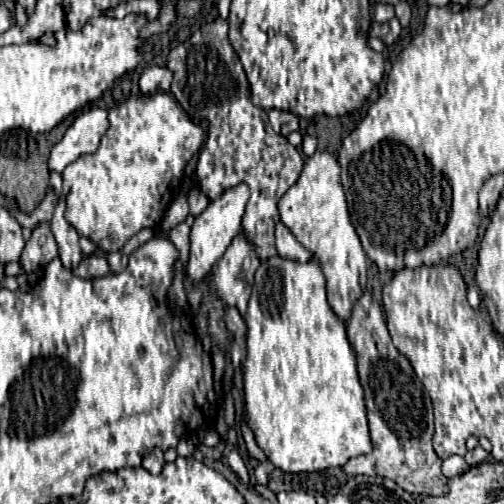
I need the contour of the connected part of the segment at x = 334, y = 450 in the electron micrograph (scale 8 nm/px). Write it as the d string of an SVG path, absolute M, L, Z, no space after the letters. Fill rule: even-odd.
M281 256L269 258L261 262L255 274L255 284L253 284L253 294L249 300L247 308L247 360L245 360L245 370L243 370L243 392L245 392L245 410L247 410L247 424L255 434L255 440L259 448L265 452L265 456L273 462L275 468L281 468L283 472L317 472L317 470L327 470L327 468L339 468L343 466L349 458L361 456L371 452L371 438L369 438L369 426L367 426L367 412L365 412L365 398L363 398L363 388L359 382L357 374L357 356L355 350L347 338L345 322L331 310L327 304L327 294L325 294L325 276L321 272L321 266L315 260L309 262L295 262L287 260Z

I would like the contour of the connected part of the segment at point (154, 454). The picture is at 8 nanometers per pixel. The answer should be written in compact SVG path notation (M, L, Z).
M159 448L151 450L145 458L143 458L143 468L149 472L149 474L159 474L161 468L163 468L165 460L163 460L163 452Z

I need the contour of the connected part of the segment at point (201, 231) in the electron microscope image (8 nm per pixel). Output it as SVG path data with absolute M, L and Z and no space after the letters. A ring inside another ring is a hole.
M241 182L239 186L233 186L231 190L225 190L217 200L211 200L209 206L195 218L195 224L191 226L191 252L189 252L189 278L193 282L203 280L215 262L223 256L223 250L231 244L231 238L241 232L241 220L245 214L245 204L249 198L249 186Z

